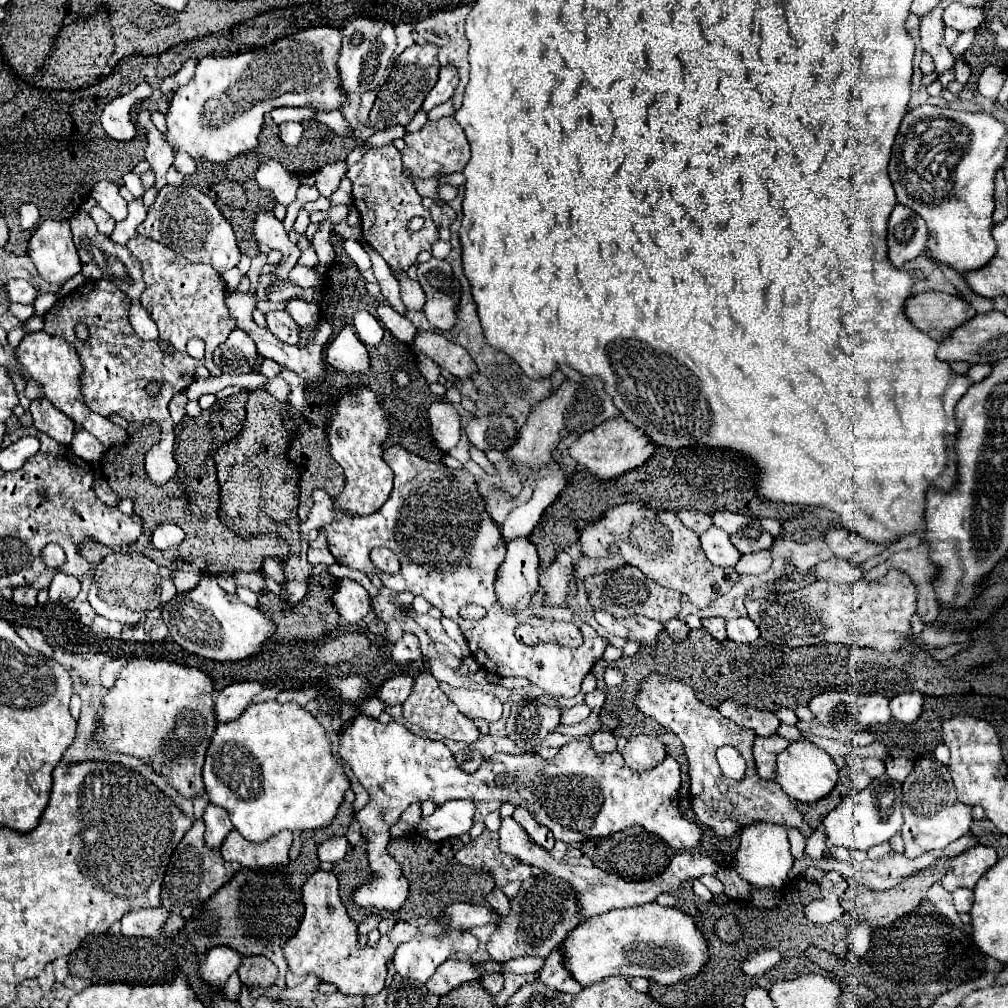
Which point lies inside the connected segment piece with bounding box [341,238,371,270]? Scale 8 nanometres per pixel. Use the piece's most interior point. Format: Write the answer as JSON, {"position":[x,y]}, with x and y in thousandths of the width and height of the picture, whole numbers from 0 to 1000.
{"position":[352,249]}

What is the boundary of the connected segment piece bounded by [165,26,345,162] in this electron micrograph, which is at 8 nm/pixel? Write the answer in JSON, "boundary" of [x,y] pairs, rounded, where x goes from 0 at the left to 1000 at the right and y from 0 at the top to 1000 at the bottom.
{"boundary":[[[314,26],[243,54],[199,58],[189,81],[172,93],[166,113],[166,141],[172,149],[188,149],[191,157],[223,161],[255,147],[261,115],[273,107],[307,105],[324,111],[338,107],[342,95],[334,91],[336,46],[336,28]]]}

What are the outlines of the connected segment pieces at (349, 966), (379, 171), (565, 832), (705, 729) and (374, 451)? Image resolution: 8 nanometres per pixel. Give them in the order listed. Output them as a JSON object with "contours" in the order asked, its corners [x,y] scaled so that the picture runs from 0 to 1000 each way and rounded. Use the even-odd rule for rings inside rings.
{"contours":[[[[314,863],[311,869],[307,869],[301,877],[303,897],[301,897],[301,911],[299,921],[295,921],[295,927],[291,927],[289,933],[283,933],[281,937],[281,948],[285,952],[287,962],[293,968],[305,968],[313,966],[320,974],[334,976],[336,984],[340,986],[356,986],[356,988],[372,988],[382,978],[382,968],[378,964],[384,964],[384,956],[390,950],[384,950],[392,944],[396,937],[408,933],[414,925],[422,925],[426,929],[438,929],[438,919],[434,915],[425,916],[419,920],[406,919],[403,914],[396,914],[392,921],[378,929],[378,933],[372,938],[356,938],[354,929],[354,917],[346,911],[338,891],[336,891],[336,877],[330,865]]],[[[390,143],[368,147],[354,163],[346,167],[344,177],[350,185],[350,204],[358,214],[358,232],[366,244],[386,262],[390,274],[410,264],[416,250],[428,248],[430,240],[436,238],[434,224],[430,222],[426,208],[420,206],[420,196],[414,192],[408,179],[400,173],[398,151]],[[412,214],[422,216],[422,222],[418,228],[408,230],[404,222]]],[[[358,708],[356,712],[352,712],[348,722],[338,724],[336,728],[338,728],[336,750],[340,756],[344,756],[348,760],[348,764],[352,766],[352,770],[356,772],[356,776],[360,778],[360,782],[366,786],[366,792],[368,792],[366,798],[354,808],[354,813],[358,817],[358,827],[366,833],[366,837],[364,837],[366,857],[372,865],[370,871],[362,879],[352,883],[352,887],[350,887],[352,897],[356,897],[362,903],[366,903],[366,901],[378,903],[378,905],[394,903],[402,895],[404,873],[398,867],[398,861],[394,861],[394,855],[384,847],[382,839],[386,835],[388,817],[392,817],[396,813],[396,810],[402,806],[402,802],[406,798],[422,796],[424,792],[430,794],[434,800],[443,794],[451,794],[451,792],[459,792],[459,794],[467,794],[467,796],[495,794],[495,796],[505,796],[509,800],[519,800],[529,808],[529,812],[535,817],[539,817],[541,821],[547,823],[551,833],[559,833],[563,837],[604,829],[604,827],[620,823],[624,819],[638,819],[642,825],[656,829],[670,843],[686,843],[695,833],[695,821],[691,817],[680,813],[676,810],[676,806],[672,804],[676,772],[674,772],[674,756],[666,750],[662,750],[658,754],[658,758],[652,758],[650,762],[646,762],[642,766],[628,766],[622,762],[622,758],[618,756],[618,750],[614,746],[592,748],[592,746],[588,746],[588,742],[582,736],[568,734],[566,738],[559,740],[549,754],[539,754],[539,752],[515,752],[513,754],[513,750],[507,750],[507,748],[489,748],[487,752],[483,752],[477,758],[475,764],[465,768],[465,766],[459,766],[451,758],[449,748],[445,746],[445,742],[439,736],[416,732],[410,726],[406,726],[400,718],[394,718],[394,716],[378,718],[376,714]]],[[[644,669],[634,685],[648,685],[650,688],[646,688],[646,692],[652,692],[650,696],[654,700],[650,700],[650,704],[646,704],[646,710],[650,710],[650,714],[670,726],[676,736],[678,736],[678,744],[680,750],[684,754],[684,772],[686,772],[686,802],[689,806],[689,812],[707,823],[709,829],[713,831],[721,831],[725,827],[729,827],[733,821],[743,819],[747,815],[759,813],[759,815],[769,815],[769,817],[777,817],[777,819],[787,819],[791,821],[799,831],[803,831],[809,823],[803,821],[803,817],[797,813],[795,806],[791,804],[791,798],[779,790],[779,786],[775,786],[775,782],[771,782],[771,776],[761,776],[755,774],[749,766],[749,758],[747,758],[747,734],[749,734],[749,726],[731,722],[731,718],[727,718],[725,714],[719,714],[709,702],[705,704],[703,700],[697,700],[686,681],[682,681],[676,675],[668,675],[662,669]],[[713,740],[727,740],[733,744],[733,748],[739,752],[741,762],[739,762],[739,770],[735,774],[725,774],[721,770],[717,770],[715,762],[711,760],[709,754],[709,744]]],[[[364,381],[340,385],[334,395],[328,395],[328,415],[324,417],[322,429],[326,435],[326,448],[330,456],[336,458],[342,470],[342,484],[332,496],[334,504],[338,504],[338,508],[344,512],[366,512],[374,508],[390,486],[390,466],[380,456],[380,438],[386,433],[386,417],[384,417],[384,411],[380,409],[378,393]]]]}

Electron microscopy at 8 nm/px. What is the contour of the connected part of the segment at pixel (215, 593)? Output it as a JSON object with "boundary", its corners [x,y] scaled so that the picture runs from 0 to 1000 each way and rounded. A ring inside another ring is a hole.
{"boundary":[[[201,571],[199,579],[186,589],[176,589],[160,603],[162,615],[168,621],[168,629],[184,645],[219,657],[237,657],[255,651],[263,635],[273,627],[271,615],[267,615],[255,603],[241,599],[235,589],[225,589],[213,579],[211,571]]]}

